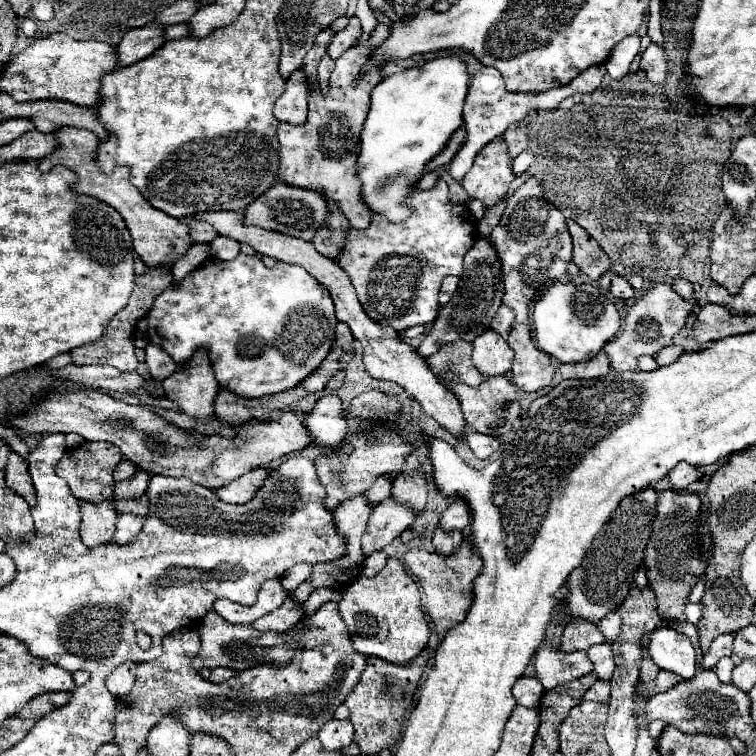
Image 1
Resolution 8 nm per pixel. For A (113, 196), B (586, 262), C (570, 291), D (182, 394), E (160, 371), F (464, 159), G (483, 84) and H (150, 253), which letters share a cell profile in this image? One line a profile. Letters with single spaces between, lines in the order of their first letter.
A H
B
C
D
E
F G

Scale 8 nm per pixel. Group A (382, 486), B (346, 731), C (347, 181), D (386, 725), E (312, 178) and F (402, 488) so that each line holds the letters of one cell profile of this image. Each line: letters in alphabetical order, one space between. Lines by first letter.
A
B
C E
D
F

